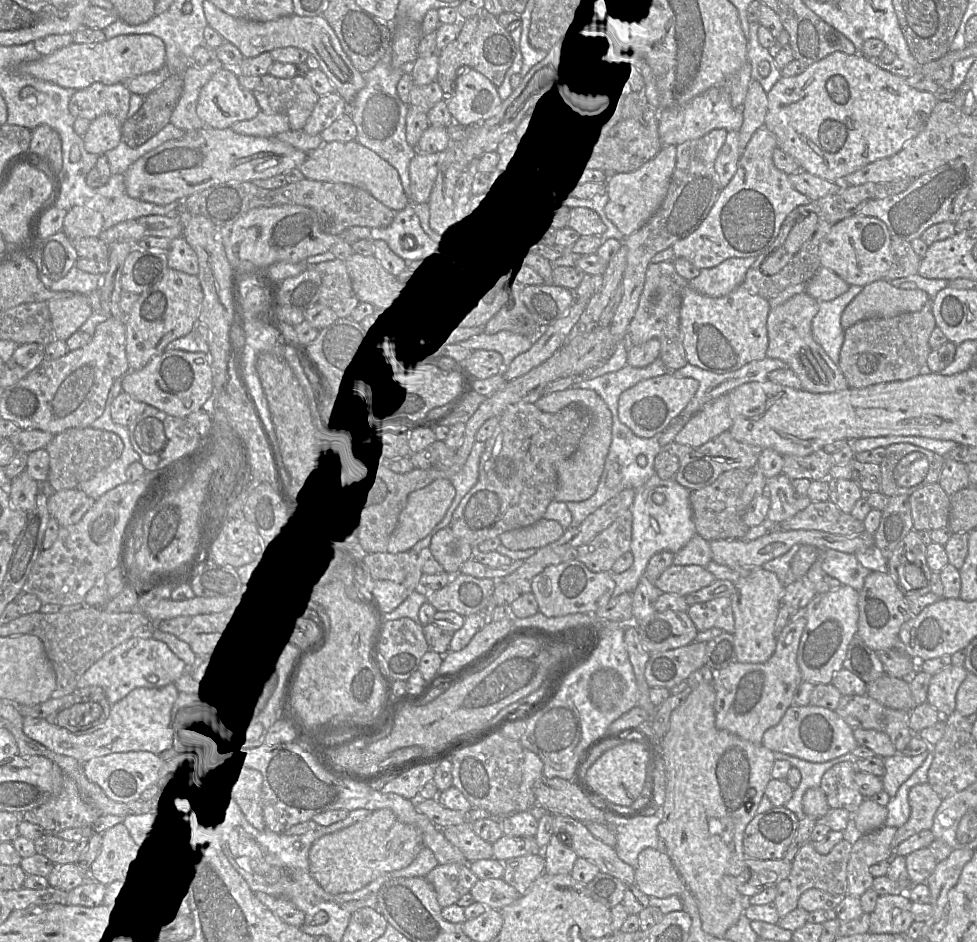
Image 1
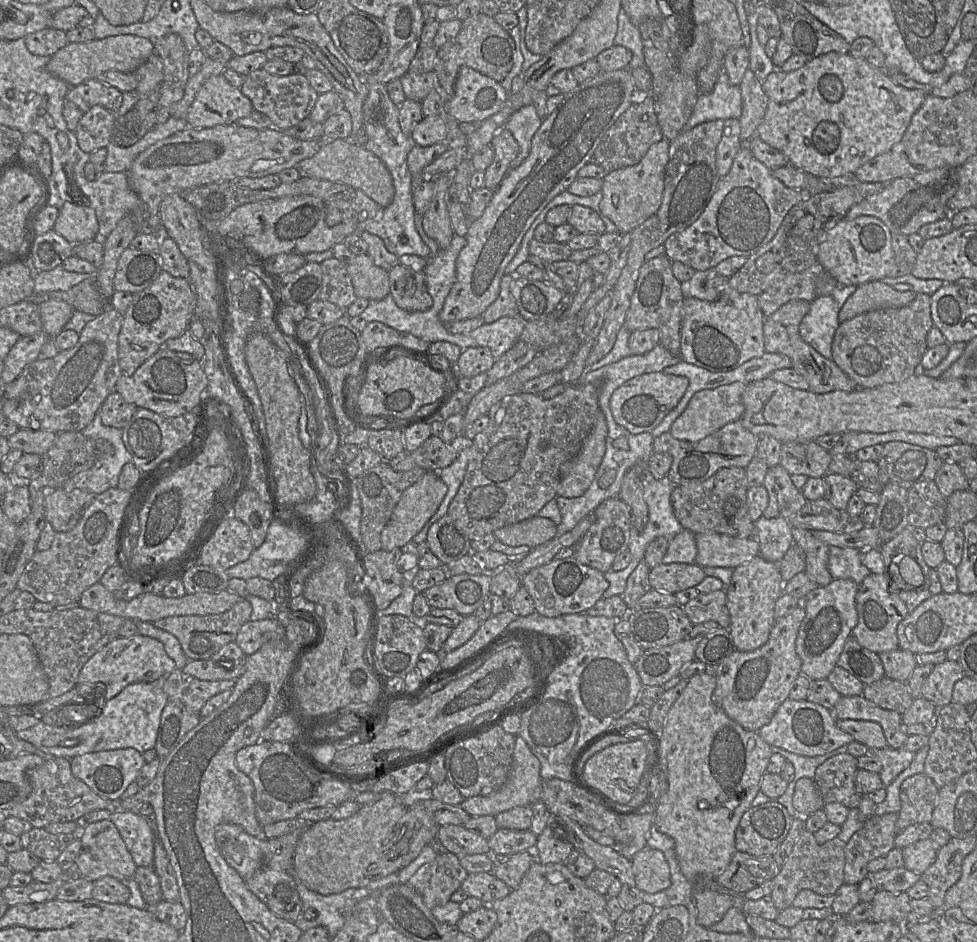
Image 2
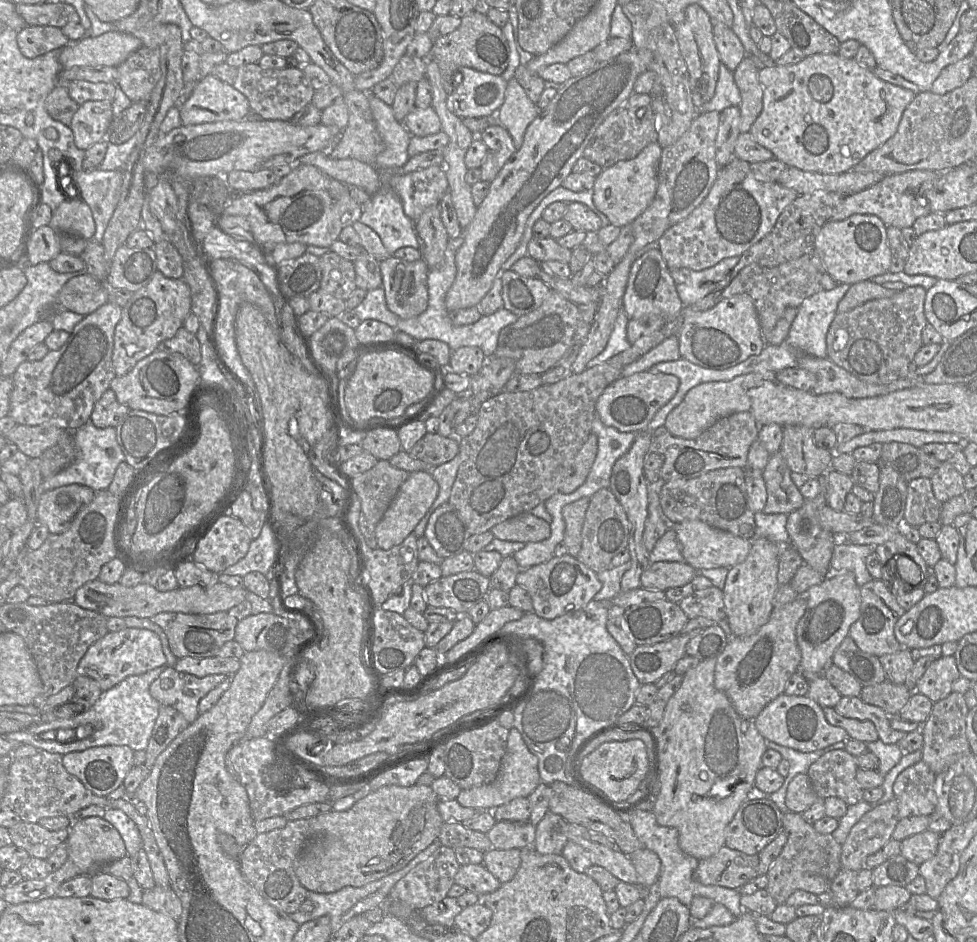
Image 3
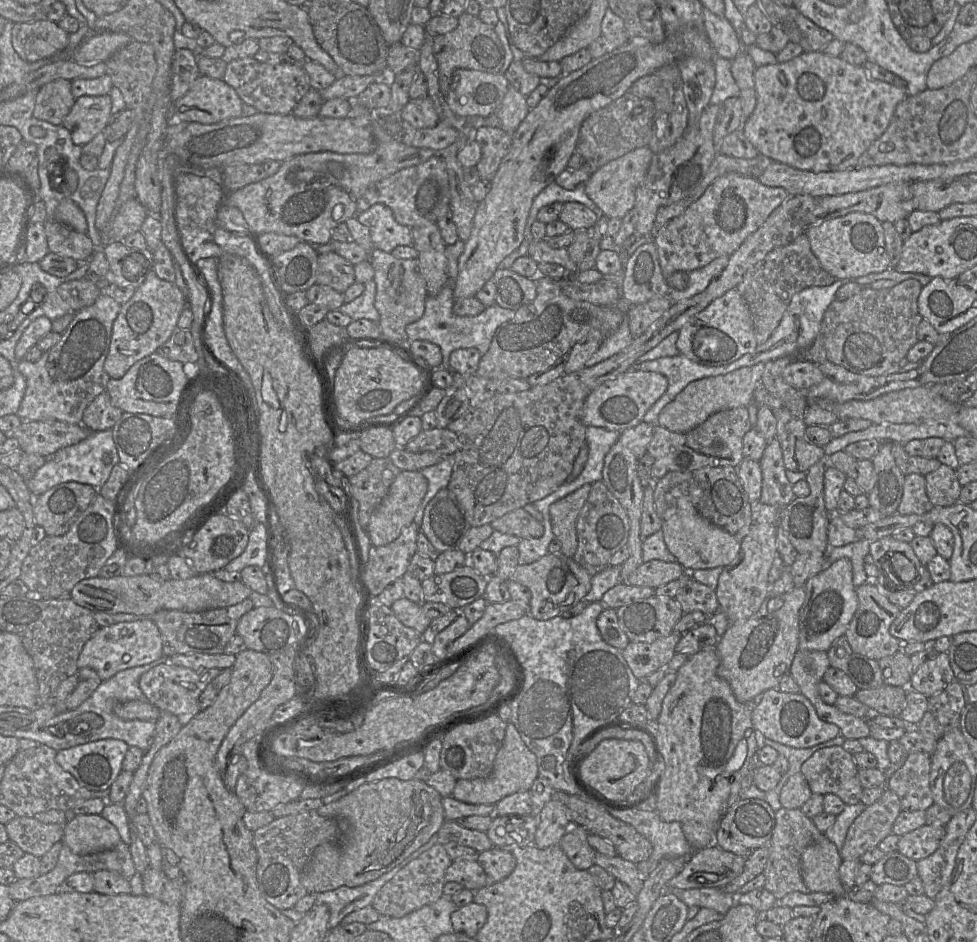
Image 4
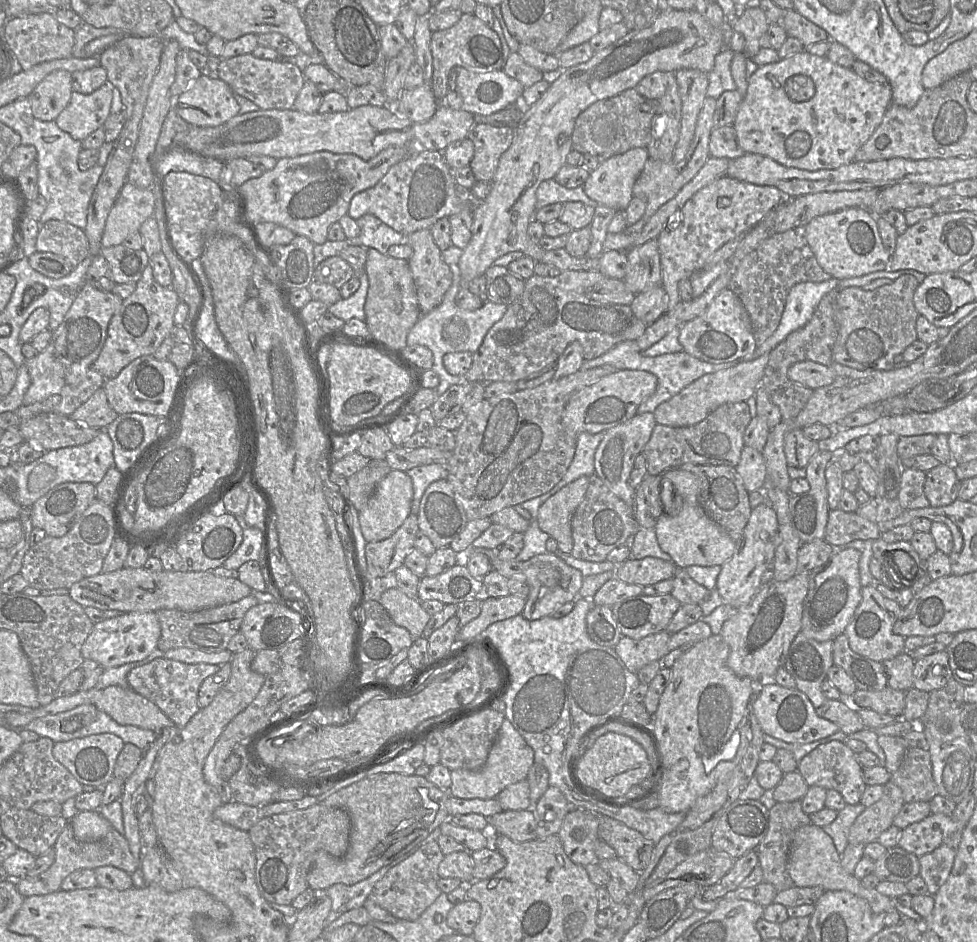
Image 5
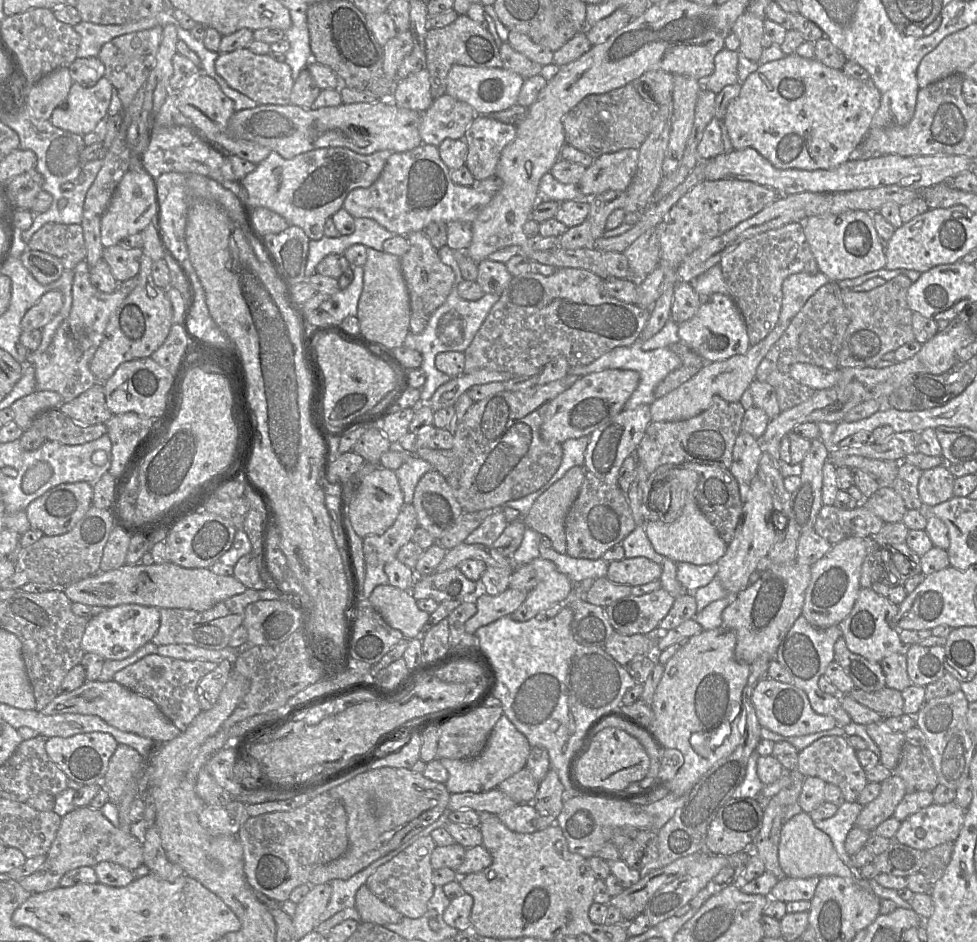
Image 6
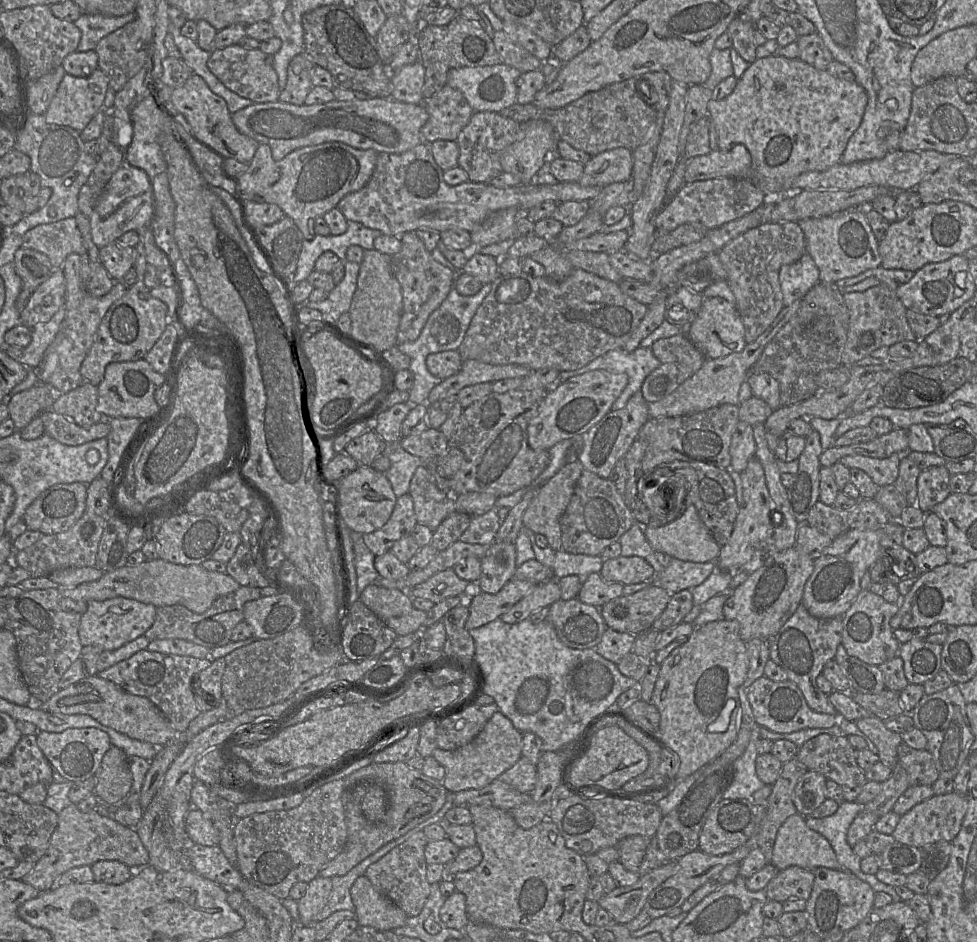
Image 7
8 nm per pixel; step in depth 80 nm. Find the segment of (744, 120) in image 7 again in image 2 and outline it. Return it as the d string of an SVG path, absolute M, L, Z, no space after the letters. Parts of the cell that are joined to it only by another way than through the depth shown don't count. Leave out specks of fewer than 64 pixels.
M829 52L807 61L803 67L792 72L786 73L775 70L767 76L766 80L762 83L762 87L767 95L767 108L761 123L757 127L756 136L784 154L789 164L820 178L834 178L853 174L867 161L889 151L893 145L901 140L913 115L926 98L926 94L921 90L908 89L896 84L889 78L886 71L872 66L864 58L855 58L849 54L840 54L836 52Z

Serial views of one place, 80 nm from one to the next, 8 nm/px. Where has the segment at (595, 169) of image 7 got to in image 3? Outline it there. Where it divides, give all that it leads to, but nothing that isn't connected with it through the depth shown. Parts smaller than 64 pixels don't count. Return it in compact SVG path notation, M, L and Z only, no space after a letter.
M652 142L647 145L635 158L619 161L614 165L603 168L595 177L593 187L593 202L611 224L623 227L632 224L652 203L657 190L657 169L663 148Z

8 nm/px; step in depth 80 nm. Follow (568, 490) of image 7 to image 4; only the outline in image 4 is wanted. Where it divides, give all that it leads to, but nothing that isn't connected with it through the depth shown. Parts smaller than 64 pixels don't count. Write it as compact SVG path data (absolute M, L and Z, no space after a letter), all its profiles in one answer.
M585 484L549 508L553 535L561 544L561 553L568 558L573 558L577 550L576 521L590 490L591 485Z

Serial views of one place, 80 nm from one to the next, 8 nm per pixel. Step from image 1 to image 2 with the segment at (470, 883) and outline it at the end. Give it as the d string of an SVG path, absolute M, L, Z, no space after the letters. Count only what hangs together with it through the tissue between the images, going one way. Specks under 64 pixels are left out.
M440 851L434 860L422 865L406 884L422 897L428 908L433 909L447 904L468 875L457 855Z

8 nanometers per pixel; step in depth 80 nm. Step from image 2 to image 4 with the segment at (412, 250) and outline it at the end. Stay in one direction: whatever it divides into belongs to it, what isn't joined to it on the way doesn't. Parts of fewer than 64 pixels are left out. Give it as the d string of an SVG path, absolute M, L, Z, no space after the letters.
M374 204L356 218L369 229L375 249L391 254L397 246L412 246L412 228L399 224L386 205Z

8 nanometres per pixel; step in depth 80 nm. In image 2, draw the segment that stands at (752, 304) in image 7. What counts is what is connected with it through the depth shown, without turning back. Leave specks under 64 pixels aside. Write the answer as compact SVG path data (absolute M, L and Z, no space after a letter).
M816 261L808 269L786 275L777 279L758 298L759 305L765 317L772 315L782 305L791 300L806 300L811 302L816 298L815 286L817 277L824 267Z

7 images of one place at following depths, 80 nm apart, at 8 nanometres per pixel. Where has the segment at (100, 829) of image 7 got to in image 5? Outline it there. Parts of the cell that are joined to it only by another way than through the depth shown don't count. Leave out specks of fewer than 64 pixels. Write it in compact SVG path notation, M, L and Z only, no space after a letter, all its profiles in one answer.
M69 821L59 835L54 845L54 851L55 860L46 871L35 877L24 877L15 880L17 889L24 898L33 895L50 894L60 890L63 880L78 869L96 869L110 865L132 874L140 867L140 859L133 856L125 835L118 832L115 828L112 828L104 838L98 841L85 842L75 837Z

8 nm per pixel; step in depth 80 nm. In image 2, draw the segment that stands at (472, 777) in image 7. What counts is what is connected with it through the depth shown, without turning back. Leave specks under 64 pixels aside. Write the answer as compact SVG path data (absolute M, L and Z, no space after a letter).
M516 735L511 770L505 784L490 795L465 798L460 806L471 816L496 816L518 806L531 806L541 798L541 786L540 761L532 753L525 740L520 735Z

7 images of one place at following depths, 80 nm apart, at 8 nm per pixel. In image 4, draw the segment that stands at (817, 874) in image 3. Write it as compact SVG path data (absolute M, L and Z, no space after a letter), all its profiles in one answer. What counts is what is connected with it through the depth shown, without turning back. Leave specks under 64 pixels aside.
M782 807L775 812L775 820L775 828L769 842L769 858L763 872L766 878L764 887L778 900L794 891L809 893L810 890L801 875L801 857L807 846L825 834L819 831L812 819L801 809Z

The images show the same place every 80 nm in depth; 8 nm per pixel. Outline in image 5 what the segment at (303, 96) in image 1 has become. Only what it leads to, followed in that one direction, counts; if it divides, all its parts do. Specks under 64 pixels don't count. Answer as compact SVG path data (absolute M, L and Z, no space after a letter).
M244 54L228 59L221 59L217 77L224 81L233 92L247 98L262 110L292 109L306 78L303 66L285 61L260 59L253 54Z

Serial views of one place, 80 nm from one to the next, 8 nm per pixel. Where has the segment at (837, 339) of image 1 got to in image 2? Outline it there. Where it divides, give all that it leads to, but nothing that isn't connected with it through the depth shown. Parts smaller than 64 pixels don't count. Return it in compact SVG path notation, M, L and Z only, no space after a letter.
M839 286L828 296L816 297L799 325L803 341L828 360L832 359L832 342L840 324L839 311L856 287Z

